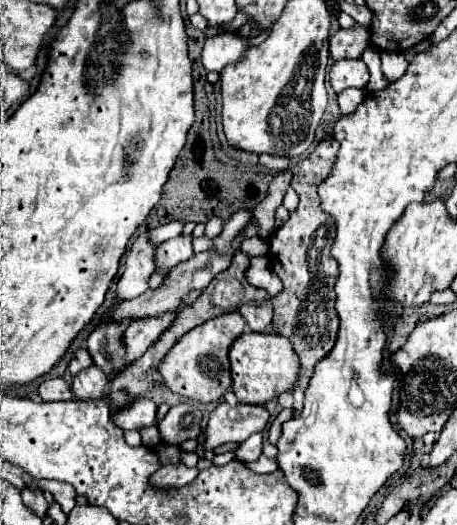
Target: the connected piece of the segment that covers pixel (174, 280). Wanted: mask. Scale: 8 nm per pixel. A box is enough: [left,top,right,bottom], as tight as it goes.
[108,252,232,322]

